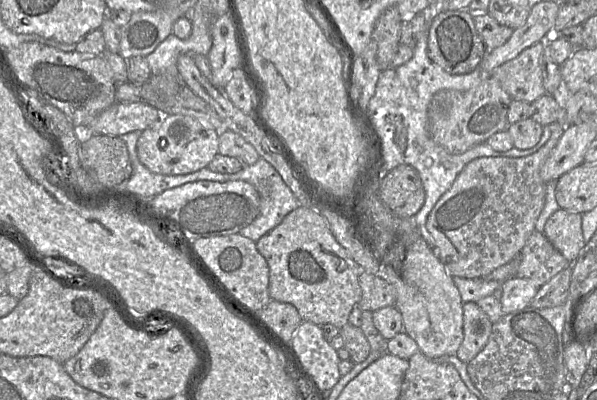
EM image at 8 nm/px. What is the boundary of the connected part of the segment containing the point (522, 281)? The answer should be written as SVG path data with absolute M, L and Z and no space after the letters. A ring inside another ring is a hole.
M513 277L502 282L500 286L502 312L506 315L530 306L532 299L541 286L530 279L519 277Z

